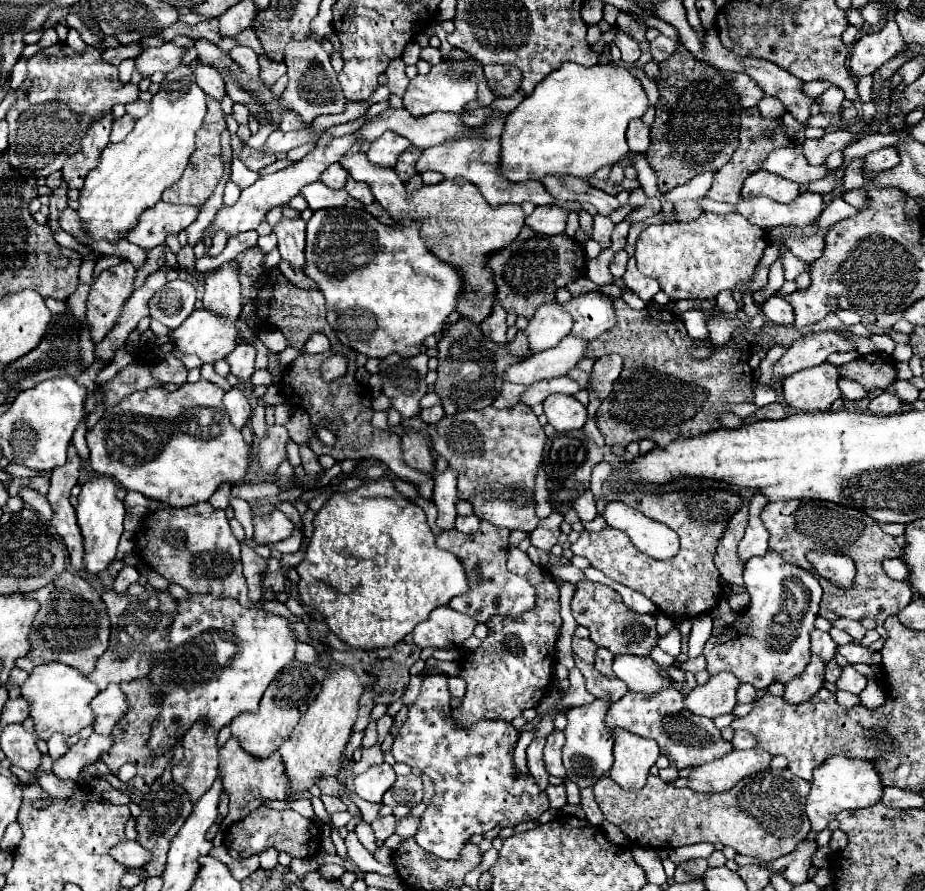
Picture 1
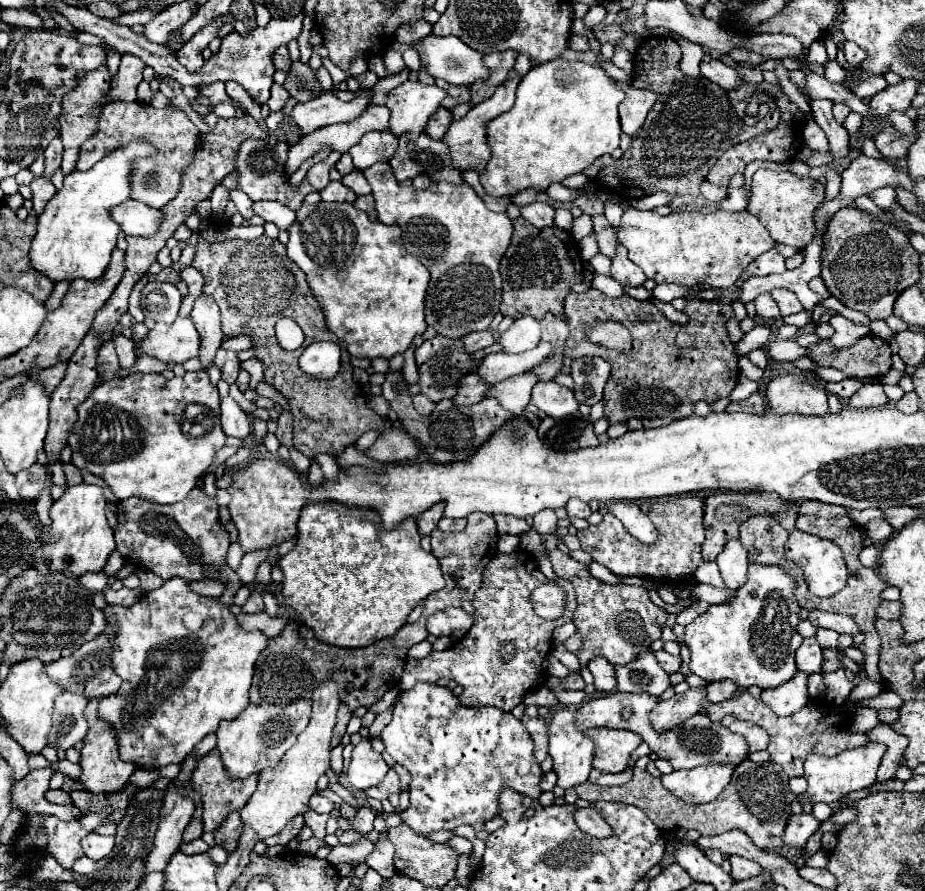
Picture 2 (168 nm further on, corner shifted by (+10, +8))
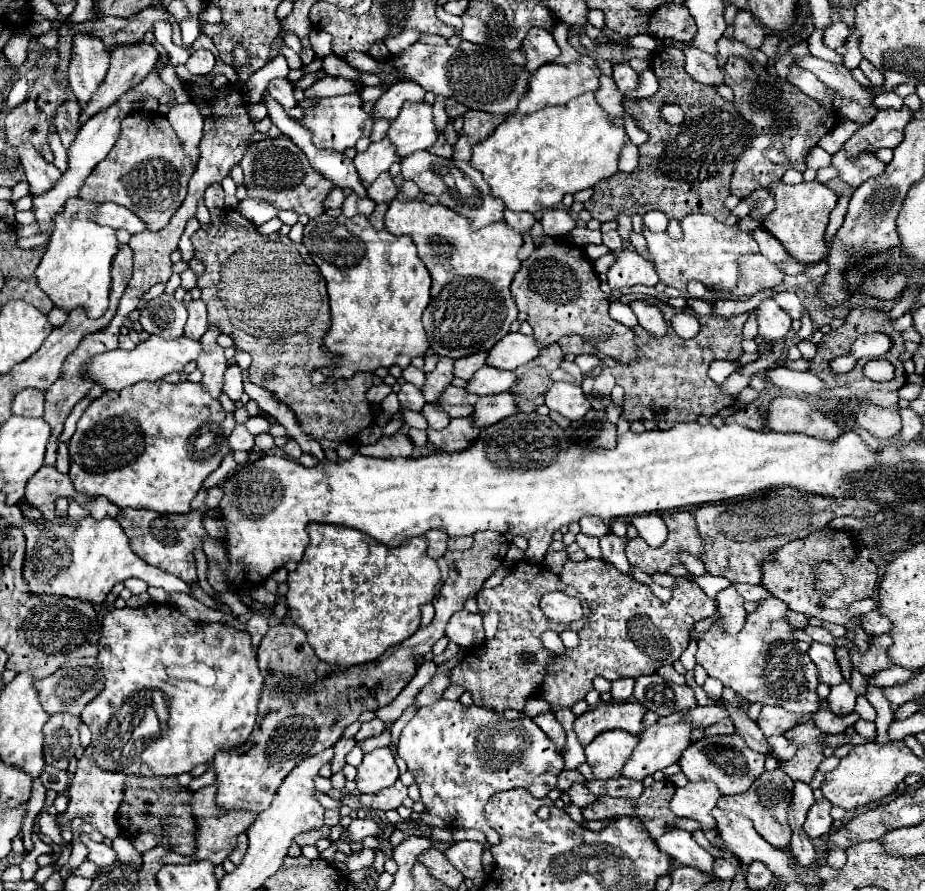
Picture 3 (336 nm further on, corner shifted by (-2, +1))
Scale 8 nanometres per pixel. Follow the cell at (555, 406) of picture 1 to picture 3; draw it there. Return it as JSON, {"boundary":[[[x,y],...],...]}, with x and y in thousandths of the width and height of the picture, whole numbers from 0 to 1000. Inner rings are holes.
{"boundary":[[[598,429],[598,433],[589,440],[589,453],[594,460],[600,460],[615,471],[626,471],[639,460],[628,433],[615,429]]]}

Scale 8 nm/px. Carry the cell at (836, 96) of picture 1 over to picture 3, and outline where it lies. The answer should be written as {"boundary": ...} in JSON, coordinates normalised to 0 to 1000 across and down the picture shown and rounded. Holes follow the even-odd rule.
{"boundary":[[[922,29],[920,38],[918,38],[918,43],[916,43],[916,58],[914,58],[914,63],[911,63],[911,74],[918,76],[918,79],[926,76],[929,70],[933,67],[931,56],[929,56],[929,38],[926,38],[924,34],[926,34],[926,29]]]}

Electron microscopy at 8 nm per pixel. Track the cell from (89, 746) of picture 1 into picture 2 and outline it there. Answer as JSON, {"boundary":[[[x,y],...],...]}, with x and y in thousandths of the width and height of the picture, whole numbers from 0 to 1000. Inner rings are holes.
{"boundary":[[[57,861],[36,863],[16,879],[14,883],[14,906],[23,906],[25,910],[40,910],[40,912],[54,914],[68,921],[77,921],[89,916],[90,911],[80,903],[61,903],[53,901],[46,892],[53,886],[53,874],[62,865]]]}

